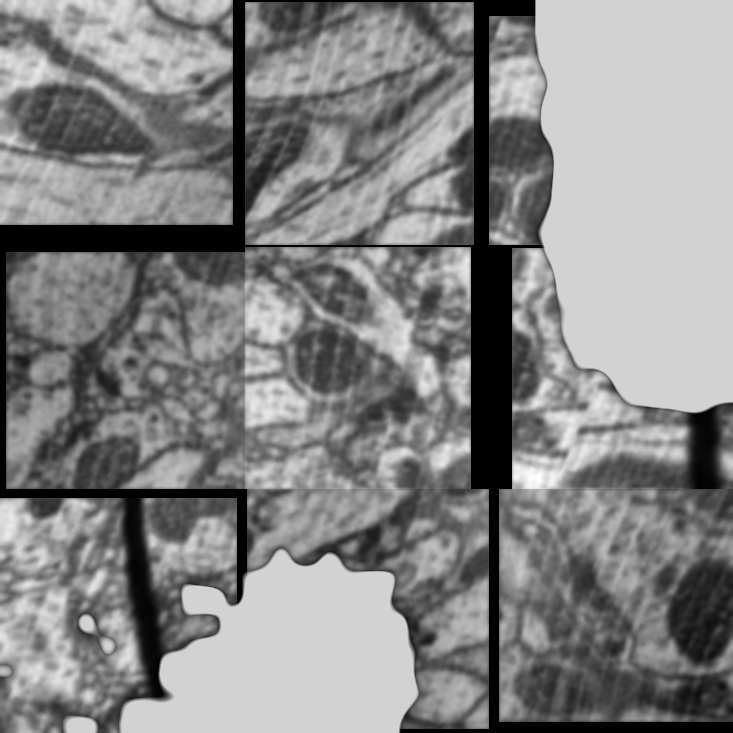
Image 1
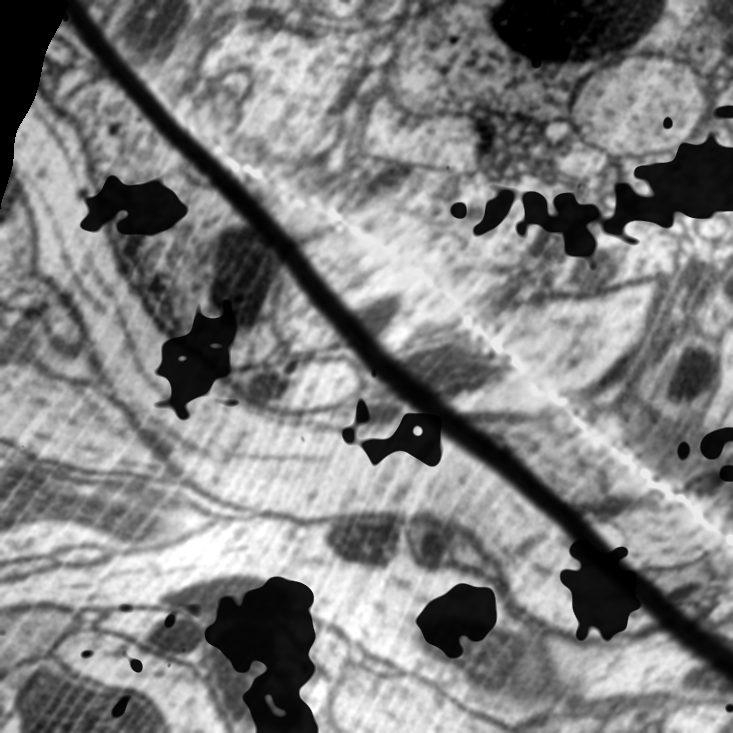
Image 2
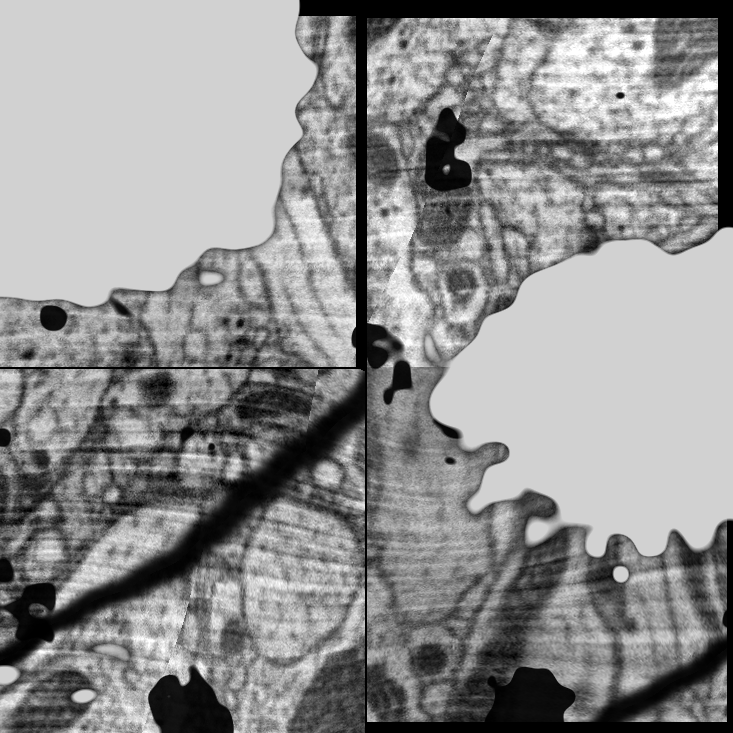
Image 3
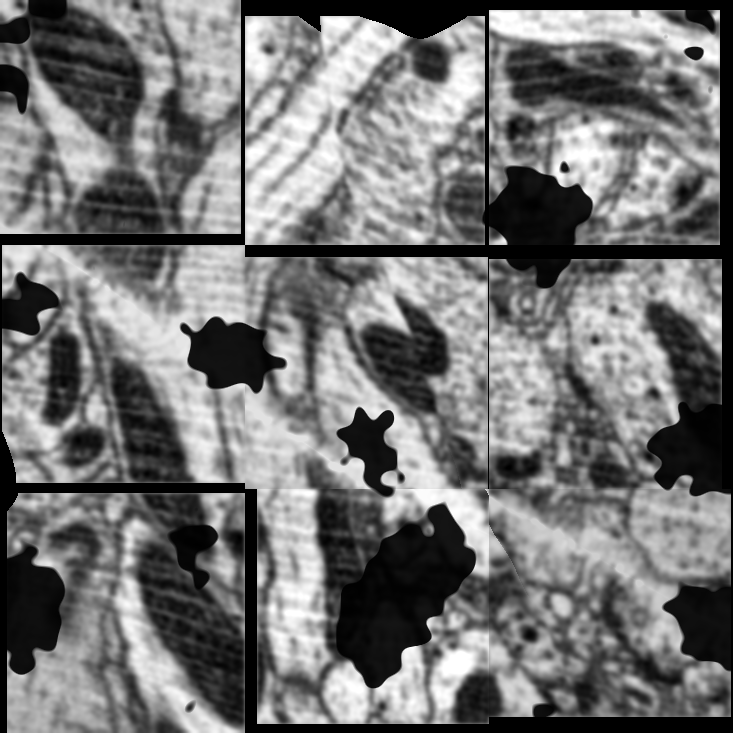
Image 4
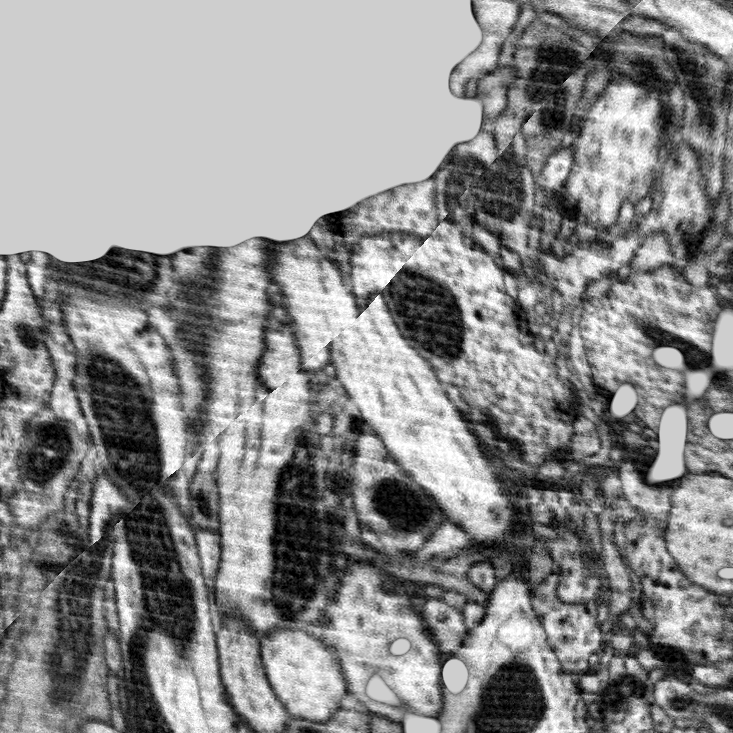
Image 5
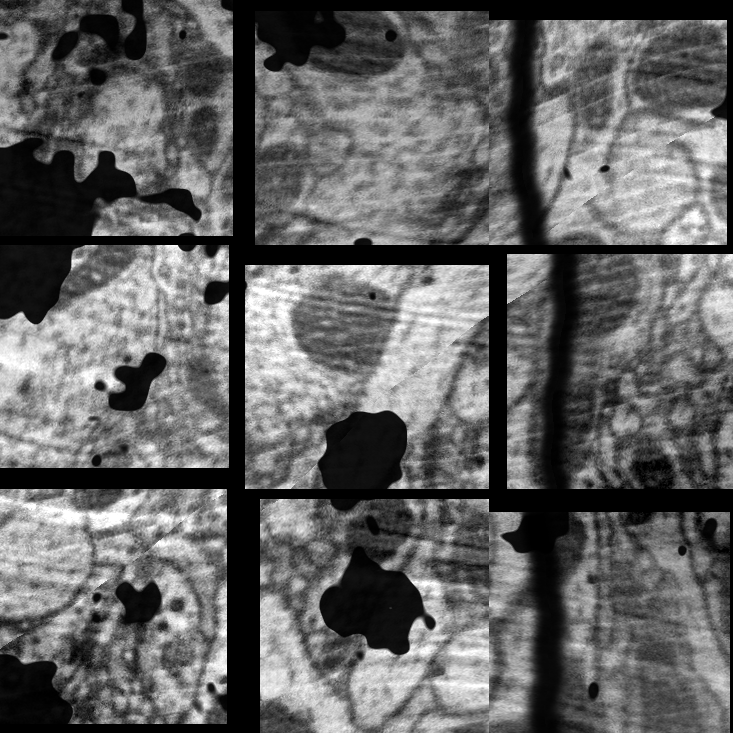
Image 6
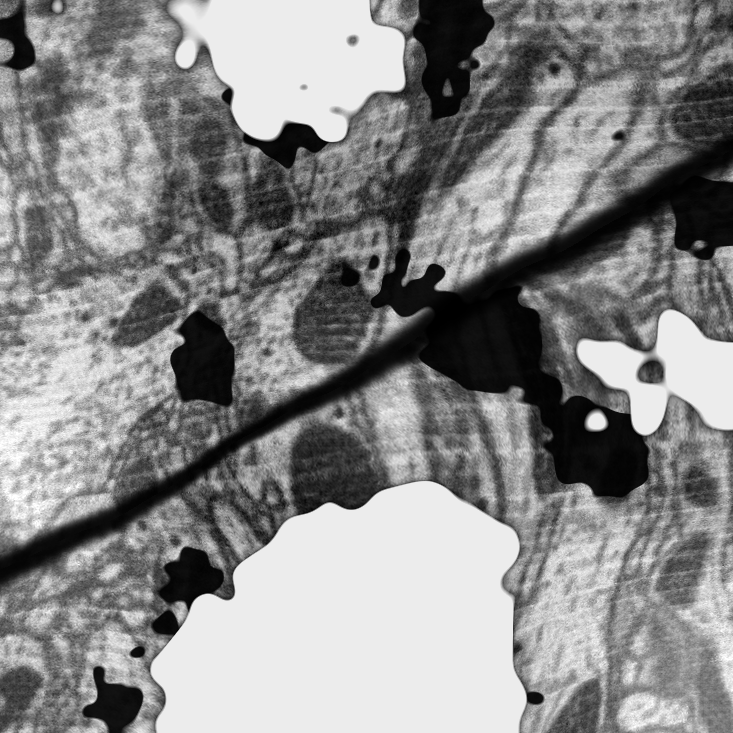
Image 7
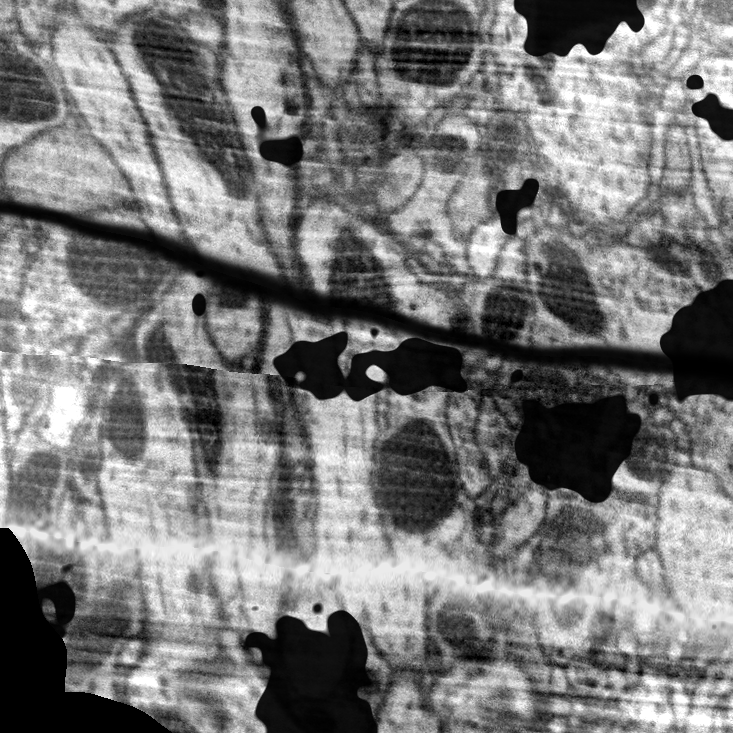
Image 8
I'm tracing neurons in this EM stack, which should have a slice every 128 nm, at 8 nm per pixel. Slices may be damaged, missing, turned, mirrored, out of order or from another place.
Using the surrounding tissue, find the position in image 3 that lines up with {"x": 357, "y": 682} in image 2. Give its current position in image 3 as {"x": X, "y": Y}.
{"x": 439, "y": 617}

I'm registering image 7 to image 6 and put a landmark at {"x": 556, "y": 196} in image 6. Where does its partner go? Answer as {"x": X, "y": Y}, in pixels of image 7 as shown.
{"x": 584, "y": 202}

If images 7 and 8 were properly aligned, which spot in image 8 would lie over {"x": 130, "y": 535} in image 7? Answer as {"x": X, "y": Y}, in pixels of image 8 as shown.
{"x": 621, "y": 577}

